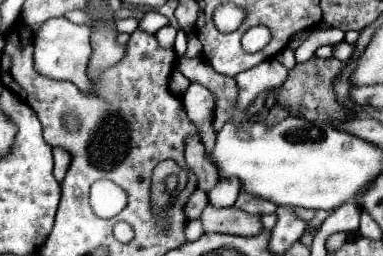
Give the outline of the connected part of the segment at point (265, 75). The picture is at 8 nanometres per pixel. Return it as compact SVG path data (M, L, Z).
M266 59L260 65L242 71L236 75L236 83L240 89L238 105L244 109L248 103L256 99L258 93L268 91L272 87L280 87L288 77L288 71L276 61L276 59Z

